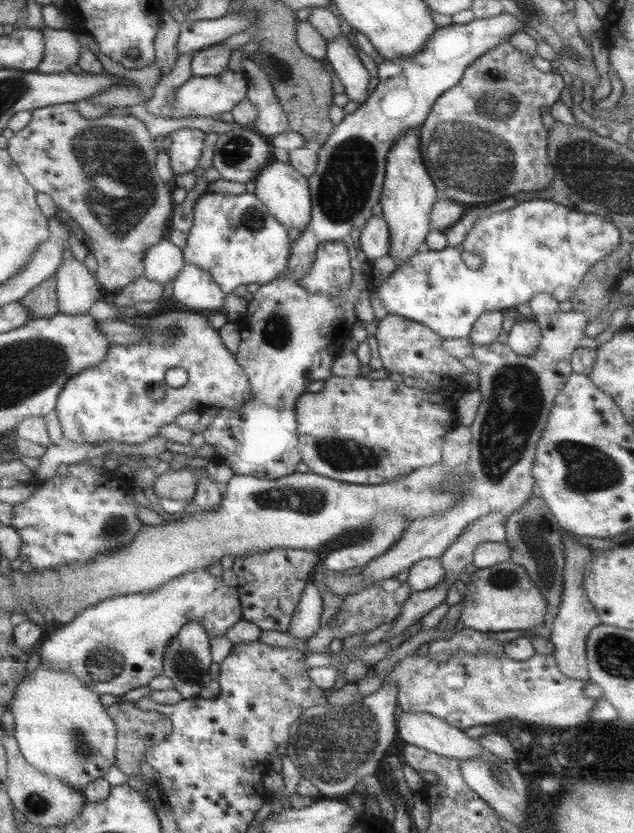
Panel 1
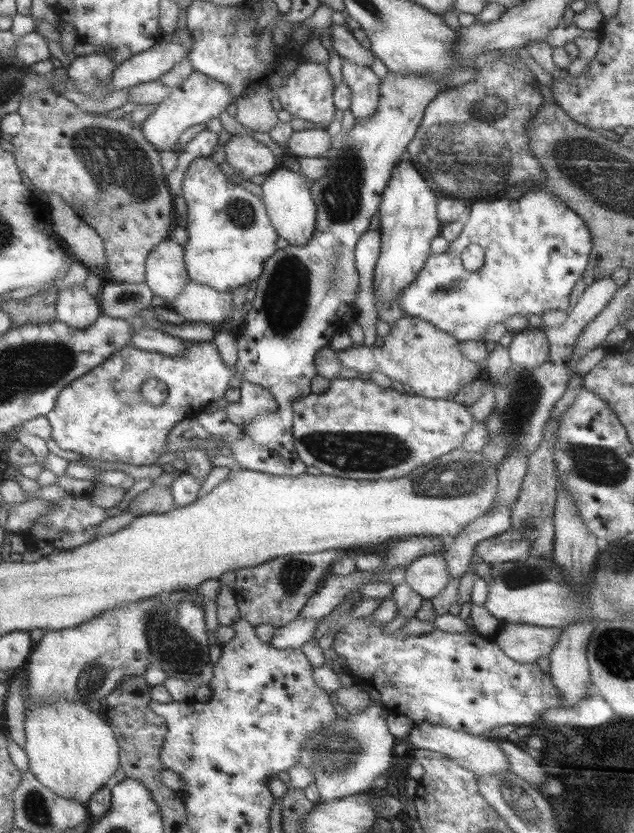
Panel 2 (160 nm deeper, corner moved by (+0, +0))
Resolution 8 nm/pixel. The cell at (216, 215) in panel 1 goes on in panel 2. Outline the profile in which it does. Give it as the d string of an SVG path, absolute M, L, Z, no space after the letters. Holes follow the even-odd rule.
M210 156L199 157L184 172L181 196L187 204L187 243L183 246L183 259L191 281L219 293L231 293L259 278L264 262L277 251L275 242L279 236L270 224L262 200L229 181L217 165Z

